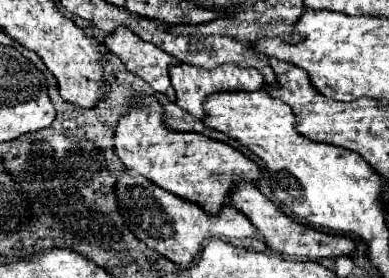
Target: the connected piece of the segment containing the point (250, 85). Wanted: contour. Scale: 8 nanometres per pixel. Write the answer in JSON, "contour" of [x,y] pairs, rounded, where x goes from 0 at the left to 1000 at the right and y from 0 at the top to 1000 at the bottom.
{"contour":[[[440,234],[434,241],[434,270],[440,270],[440,306],[450,313],[455,356],[450,371],[486,399],[501,421],[522,421],[522,356],[542,335],[558,335],[563,320],[589,320],[589,327],[661,327],[676,313],[676,277],[661,248],[650,241],[614,241],[614,234],[568,234],[553,248],[522,248],[522,241],[501,241],[501,234]]]}

